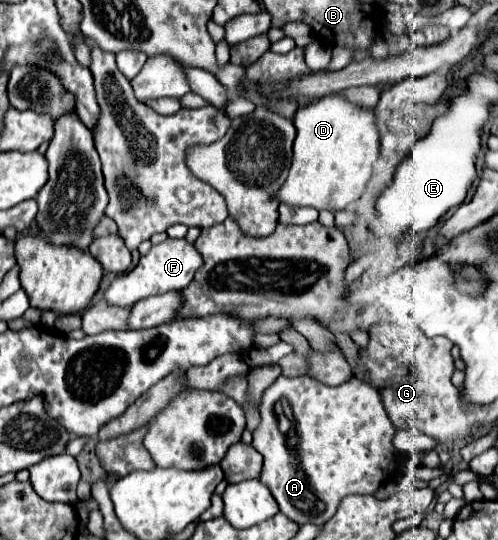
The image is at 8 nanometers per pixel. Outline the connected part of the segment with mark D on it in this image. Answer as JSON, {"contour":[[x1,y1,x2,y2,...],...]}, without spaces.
{"contour":[[328,95,308,107,298,107,294,115,294,127,298,135,294,141,294,157,290,173,284,185,274,193,274,199,278,203,286,203,292,207,314,207,316,211,326,209,336,213,346,209,352,201,356,201,362,195,366,183,374,173,374,163,378,161,380,155,380,135,374,123,374,113,348,103,340,95]]}

